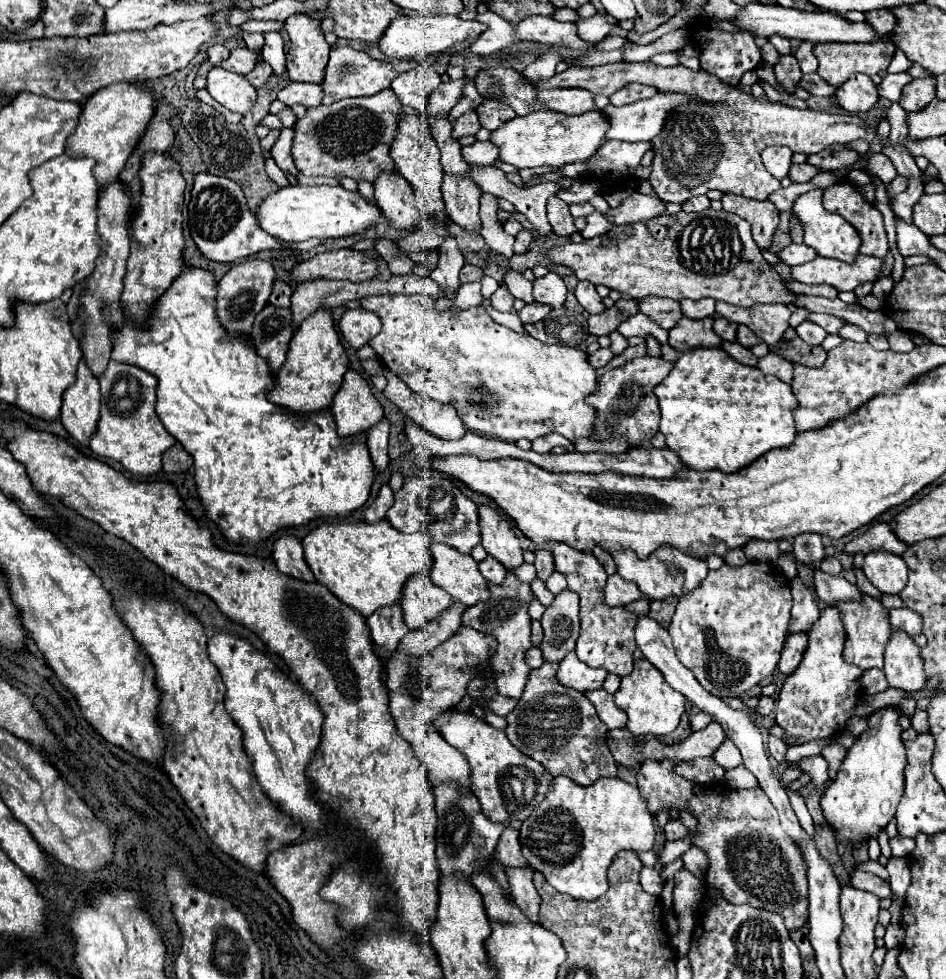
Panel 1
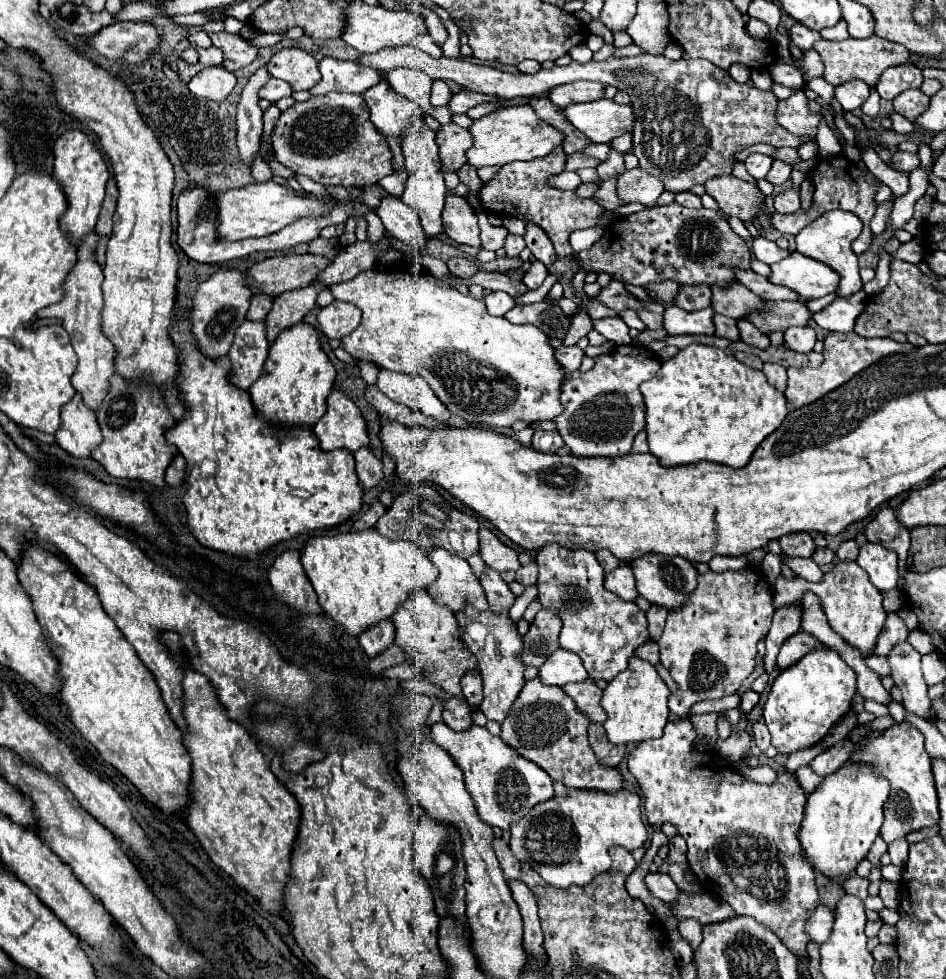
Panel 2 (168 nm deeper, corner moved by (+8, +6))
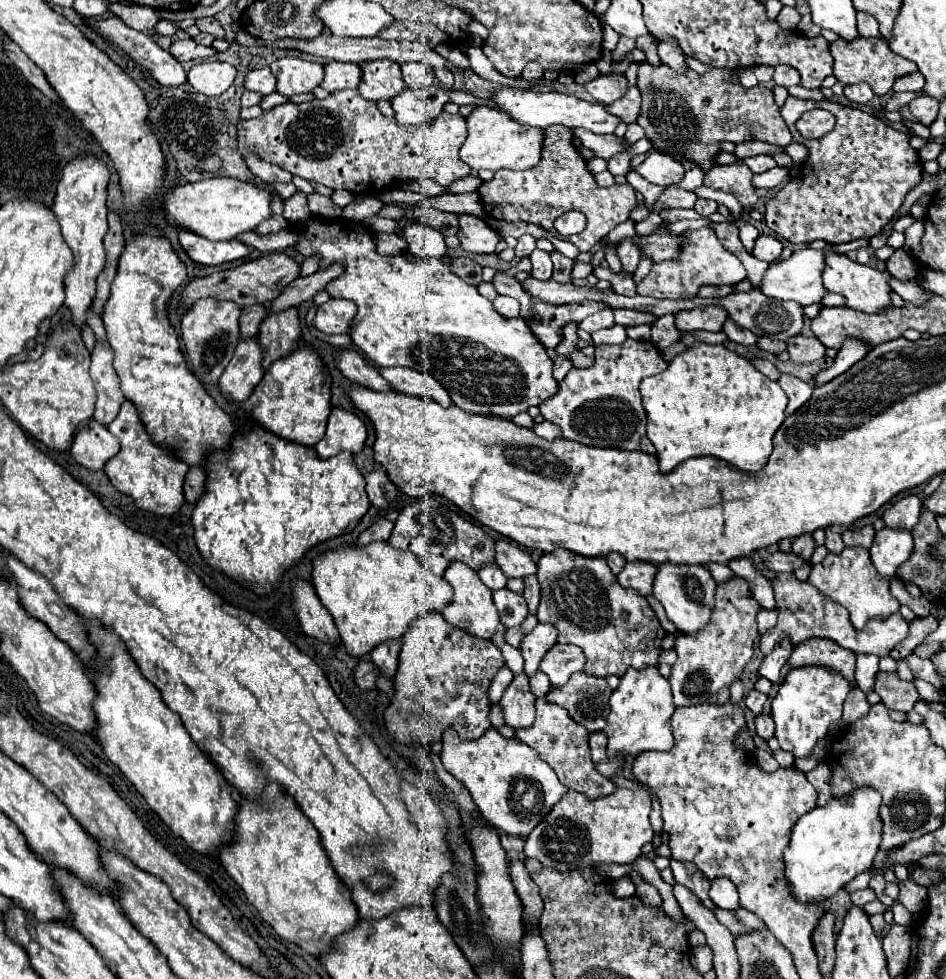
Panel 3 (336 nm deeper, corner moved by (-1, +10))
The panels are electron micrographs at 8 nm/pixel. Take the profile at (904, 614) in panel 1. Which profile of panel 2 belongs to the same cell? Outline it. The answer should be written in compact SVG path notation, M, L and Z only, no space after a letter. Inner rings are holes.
M888 613L884 629L880 631L880 637L878 637L878 643L876 643L876 655L888 655L890 649L894 645L898 645L900 641L906 641L906 637L908 637L908 627L900 619L900 615Z

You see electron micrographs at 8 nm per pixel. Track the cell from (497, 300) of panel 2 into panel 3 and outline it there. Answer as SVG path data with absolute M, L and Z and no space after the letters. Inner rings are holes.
M499 295L495 301L493 301L493 307L497 313L501 313L503 317L519 317L519 303L513 299L513 297L505 297L505 295Z

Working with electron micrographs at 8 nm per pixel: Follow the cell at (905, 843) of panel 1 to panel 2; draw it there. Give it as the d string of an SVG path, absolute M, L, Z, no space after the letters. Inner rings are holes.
M896 839L894 843L888 845L888 853L890 853L894 865L904 867L904 863L908 861L908 841L906 839Z

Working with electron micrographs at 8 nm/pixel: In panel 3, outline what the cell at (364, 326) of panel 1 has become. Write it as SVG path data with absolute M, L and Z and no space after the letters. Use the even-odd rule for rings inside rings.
M329 299L327 303L317 307L313 325L315 325L315 329L319 329L327 335L347 333L353 313L355 313L355 307L349 299Z

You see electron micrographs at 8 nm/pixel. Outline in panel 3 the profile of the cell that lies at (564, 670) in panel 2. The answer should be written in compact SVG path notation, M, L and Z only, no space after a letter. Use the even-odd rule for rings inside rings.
M553 645L541 661L541 671L551 679L553 685L563 685L573 673L583 671L585 655L573 645Z

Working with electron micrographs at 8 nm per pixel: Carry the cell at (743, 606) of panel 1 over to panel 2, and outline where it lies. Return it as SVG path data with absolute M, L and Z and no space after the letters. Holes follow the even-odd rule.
M758 567L700 573L696 591L680 609L668 613L664 633L658 639L660 661L680 685L680 691L670 695L670 711L682 717L696 701L736 693L756 667L756 645L766 637L774 611L772 587Z

